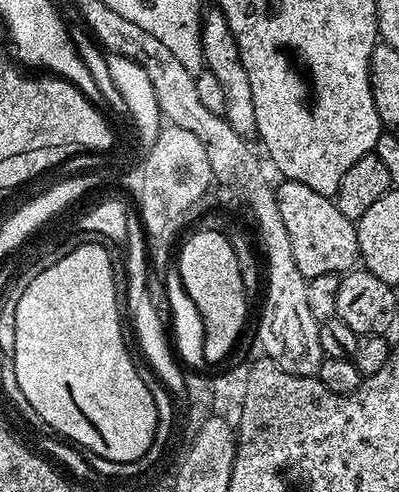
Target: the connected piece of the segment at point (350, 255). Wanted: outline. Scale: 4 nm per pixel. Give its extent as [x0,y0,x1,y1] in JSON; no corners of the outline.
[275,179,360,278]

